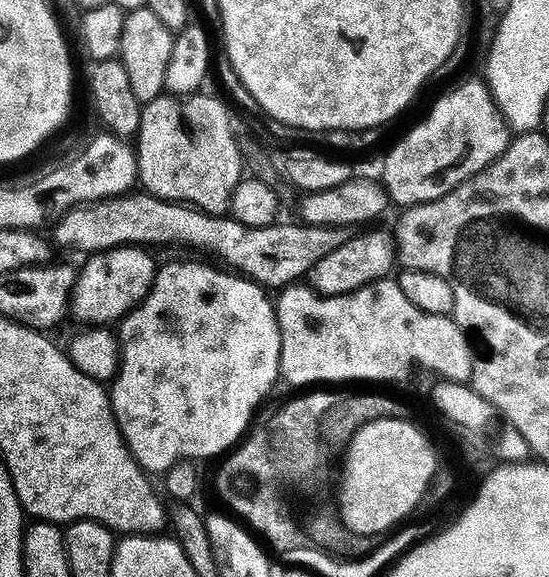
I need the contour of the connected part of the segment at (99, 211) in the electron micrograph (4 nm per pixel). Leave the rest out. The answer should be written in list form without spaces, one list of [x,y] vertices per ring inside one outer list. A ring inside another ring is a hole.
[[[136,194],[118,195],[100,203],[77,206],[55,224],[56,232],[50,235],[51,242],[57,248],[69,247],[72,251],[85,251],[85,256],[88,257],[102,251],[113,251],[115,247],[133,245],[190,247],[194,251],[205,251],[206,254],[221,259],[231,270],[274,291],[301,282],[301,278],[307,278],[313,267],[324,257],[344,246],[343,243],[334,245],[332,241],[332,233],[338,233],[338,227],[277,223],[274,226],[254,229],[231,217],[207,215],[205,211],[170,203],[167,199],[158,199],[154,195]]]

